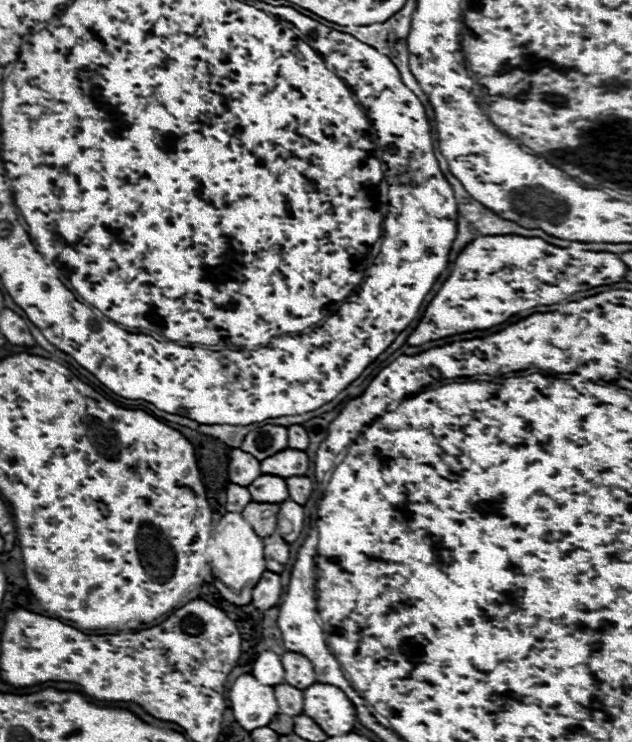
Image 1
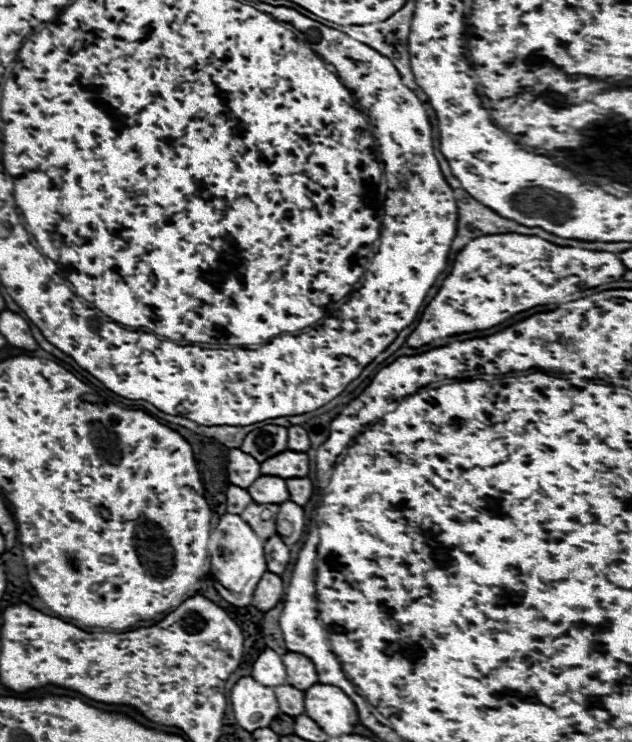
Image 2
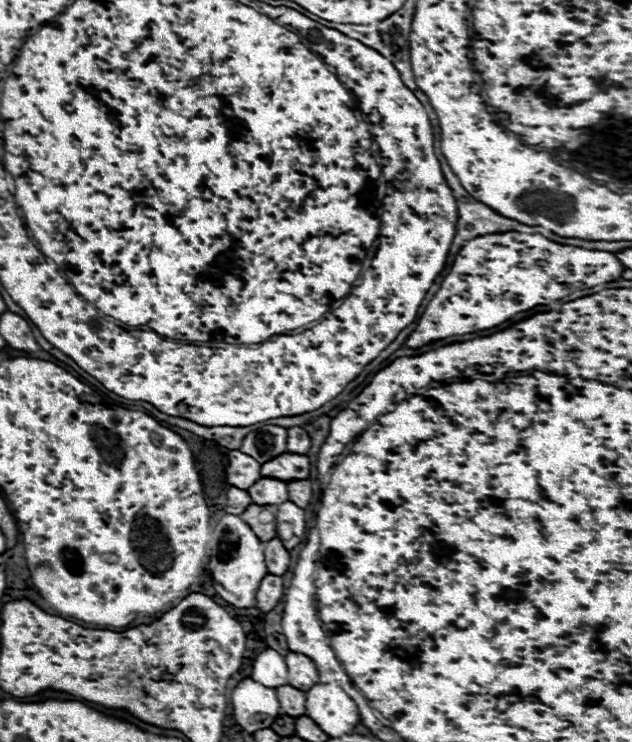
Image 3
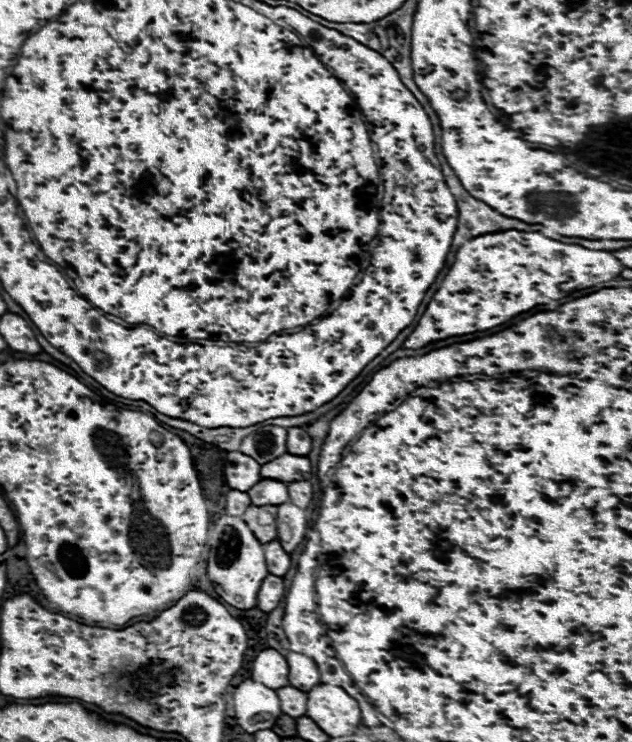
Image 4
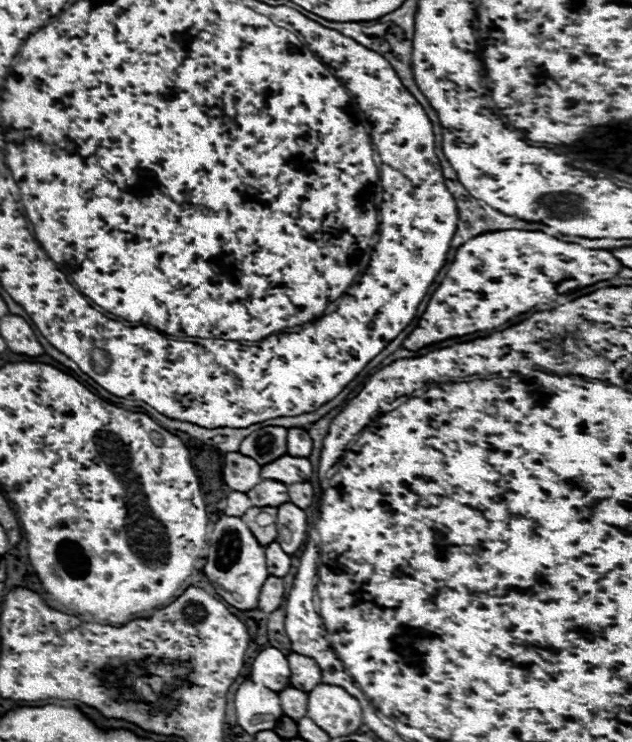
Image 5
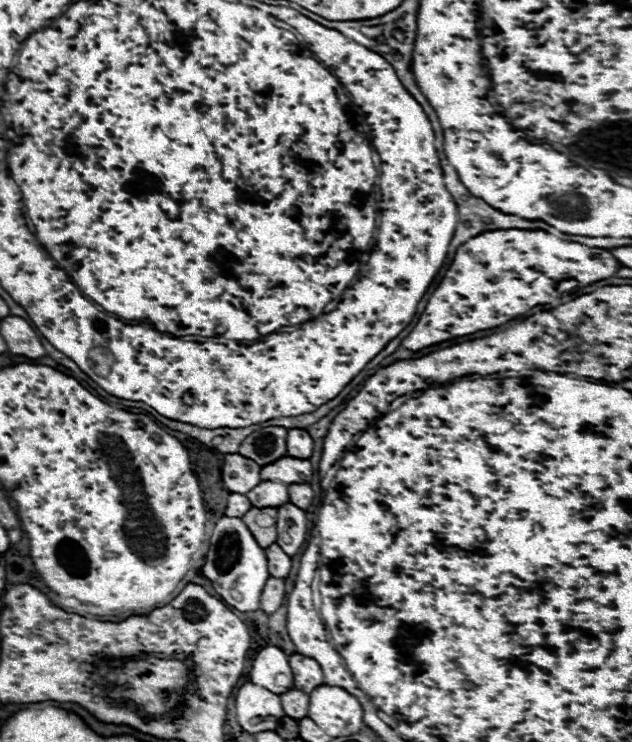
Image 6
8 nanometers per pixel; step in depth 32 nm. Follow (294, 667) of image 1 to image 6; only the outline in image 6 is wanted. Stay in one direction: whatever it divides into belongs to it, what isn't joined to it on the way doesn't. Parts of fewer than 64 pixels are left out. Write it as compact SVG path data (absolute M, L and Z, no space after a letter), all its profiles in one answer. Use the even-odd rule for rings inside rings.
M292 654L290 656L290 668L292 668L292 674L294 674L294 688L298 688L306 694L310 694L316 686L324 684L322 668L312 658Z

